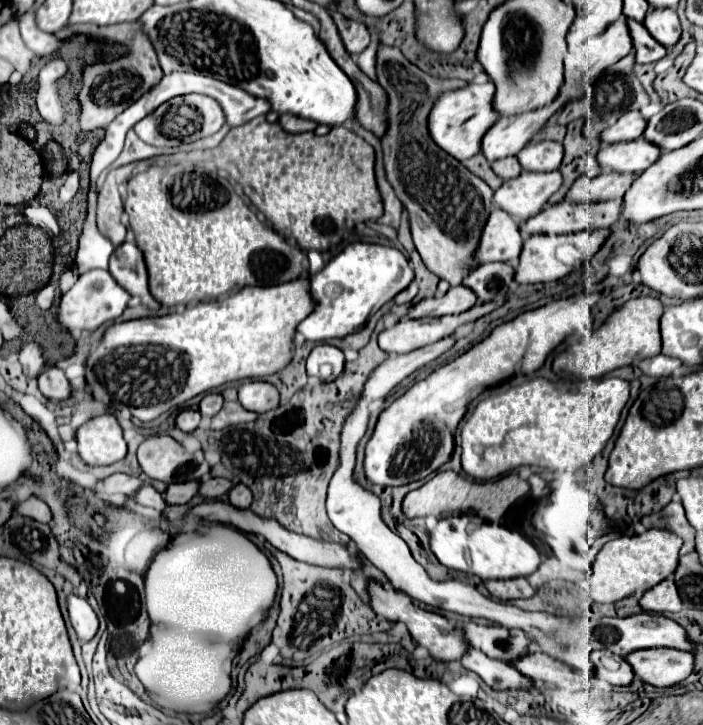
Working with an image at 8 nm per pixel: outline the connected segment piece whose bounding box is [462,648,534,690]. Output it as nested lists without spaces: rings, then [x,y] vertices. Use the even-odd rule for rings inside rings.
[[[474,648],[468,650],[468,654],[462,658],[462,666],[476,672],[494,690],[534,688],[534,682],[528,680],[526,676],[520,676],[520,672],[516,672],[516,668],[512,668],[512,664],[488,658],[484,652],[474,650]]]

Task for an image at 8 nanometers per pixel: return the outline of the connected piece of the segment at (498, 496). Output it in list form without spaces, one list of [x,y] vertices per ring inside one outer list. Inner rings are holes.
[[[446,470],[446,472],[438,472],[432,480],[422,484],[420,488],[408,492],[402,502],[402,512],[408,518],[418,518],[418,516],[440,518],[440,516],[446,516],[452,512],[474,512],[478,508],[478,510],[484,510],[484,516],[490,516],[490,520],[496,520],[496,518],[502,518],[504,512],[518,498],[522,498],[528,490],[530,490],[530,484],[526,480],[522,480],[518,474],[506,474],[496,482],[474,484],[470,480],[464,480],[460,474]]]

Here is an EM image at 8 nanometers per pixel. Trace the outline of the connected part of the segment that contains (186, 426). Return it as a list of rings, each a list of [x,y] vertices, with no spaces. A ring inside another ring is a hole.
[[[186,408],[186,410],[180,410],[180,414],[176,416],[176,428],[180,428],[182,432],[192,432],[198,428],[198,424],[200,424],[200,412],[196,410]]]

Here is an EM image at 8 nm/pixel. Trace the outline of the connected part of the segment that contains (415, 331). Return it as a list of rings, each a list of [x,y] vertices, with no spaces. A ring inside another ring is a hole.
[[[504,300],[492,302],[492,304],[476,304],[468,312],[460,312],[460,314],[452,314],[444,318],[420,318],[420,320],[404,318],[396,326],[380,332],[378,344],[388,354],[406,354],[416,348],[428,346],[440,338],[450,336],[458,326],[474,322],[480,316],[490,314],[492,310],[500,308],[502,304]]]

